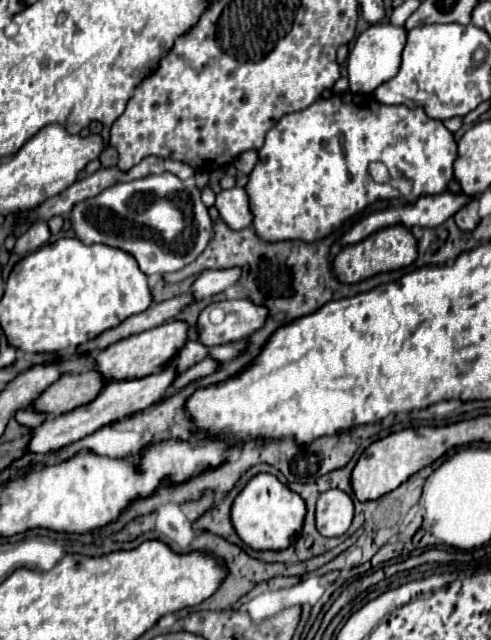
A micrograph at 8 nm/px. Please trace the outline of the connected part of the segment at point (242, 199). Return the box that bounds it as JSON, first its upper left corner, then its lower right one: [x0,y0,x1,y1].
[215,188,253,230]

